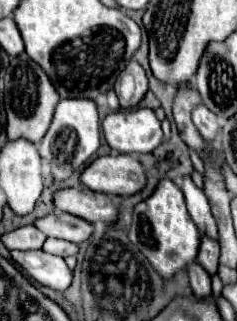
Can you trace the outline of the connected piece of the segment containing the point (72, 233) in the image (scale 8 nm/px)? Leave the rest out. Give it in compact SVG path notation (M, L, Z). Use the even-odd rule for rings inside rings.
M53 212L47 214L43 218L37 218L33 222L33 226L37 230L41 230L45 236L53 236L53 238L61 238L61 240L69 240L69 242L83 242L93 234L93 226L77 216L71 214L63 214L63 212Z

